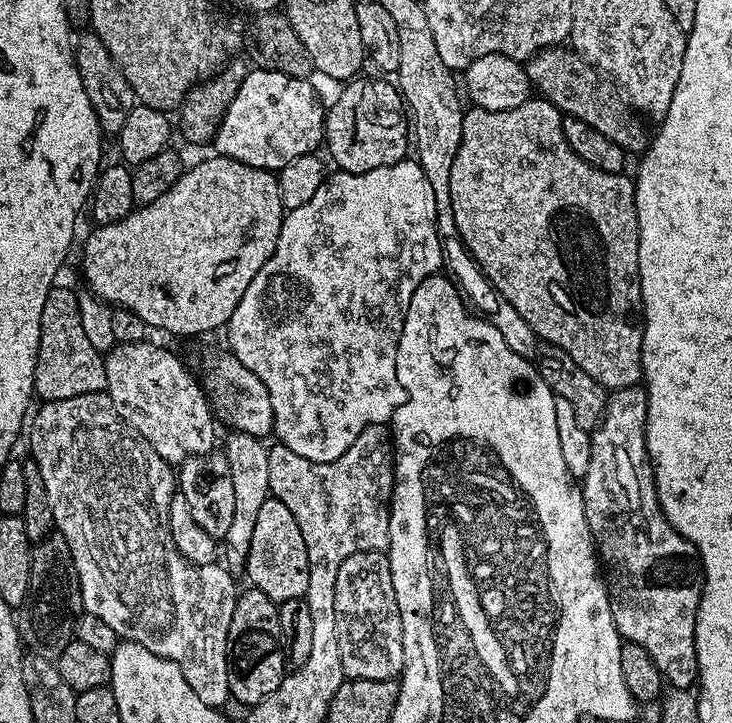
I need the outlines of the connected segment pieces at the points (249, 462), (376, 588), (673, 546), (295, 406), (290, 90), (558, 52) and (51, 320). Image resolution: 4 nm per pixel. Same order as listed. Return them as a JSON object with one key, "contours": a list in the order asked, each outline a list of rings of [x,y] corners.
{"contours":[[[[233,431],[228,440],[227,476],[234,482],[234,519],[230,522],[230,530],[222,538],[222,564],[233,577],[245,575],[250,554],[250,538],[254,534],[254,521],[258,519],[258,510],[262,502],[270,499],[270,462],[268,461],[269,445],[259,436],[251,436],[245,432]]],[[[383,551],[355,552],[338,566],[334,610],[338,654],[342,654],[345,677],[350,680],[396,680],[404,670],[402,618],[398,598],[394,598],[390,562]]],[[[631,384],[628,388],[617,388],[607,397],[604,405],[604,414],[600,417],[600,423],[592,432],[592,449],[590,450],[590,468],[582,478],[582,491],[584,494],[584,509],[586,510],[586,522],[590,526],[592,540],[596,544],[599,563],[602,565],[603,575],[608,586],[608,601],[610,602],[610,614],[614,626],[620,632],[621,637],[629,644],[642,646],[650,658],[654,658],[654,666],[658,666],[661,677],[669,680],[672,688],[691,689],[697,683],[696,671],[696,611],[700,605],[700,591],[704,589],[704,569],[700,567],[700,553],[686,537],[674,530],[672,523],[664,516],[660,509],[660,503],[656,497],[656,479],[652,477],[652,462],[648,459],[648,447],[644,441],[644,423],[646,422],[646,410],[648,409],[648,391],[640,384]]],[[[412,158],[394,162],[390,166],[378,166],[378,170],[365,172],[346,172],[336,170],[329,175],[322,186],[318,186],[318,194],[310,198],[302,206],[291,209],[284,217],[280,228],[280,237],[271,258],[254,274],[254,282],[246,286],[246,294],[238,302],[234,314],[228,319],[226,333],[232,355],[246,366],[246,370],[254,370],[258,378],[262,378],[262,386],[270,394],[272,403],[272,427],[274,436],[281,444],[285,444],[294,454],[302,454],[302,458],[310,458],[310,462],[334,462],[354,446],[354,438],[366,430],[371,424],[387,425],[398,406],[408,396],[398,382],[398,342],[402,338],[402,326],[406,322],[406,310],[410,310],[410,298],[414,298],[414,290],[427,278],[437,275],[444,264],[444,250],[440,246],[440,231],[436,228],[436,203],[434,190],[430,186],[430,178],[422,170],[422,166]]],[[[264,68],[249,71],[242,86],[236,90],[234,102],[222,118],[222,126],[214,141],[214,148],[219,155],[229,156],[246,166],[279,170],[294,158],[302,158],[307,152],[316,152],[324,140],[324,108],[312,89],[311,79],[299,80],[281,72],[268,72]]],[[[571,47],[546,48],[531,57],[526,67],[533,89],[564,116],[582,118],[582,122],[590,122],[594,130],[606,134],[610,142],[618,142],[618,146],[629,153],[640,154],[648,147],[650,136],[649,133],[644,133],[644,128],[640,125],[641,117],[633,111],[627,99],[611,83],[605,82],[597,70]]],[[[54,286],[50,294],[46,294],[46,306],[42,306],[40,319],[40,349],[36,359],[34,392],[44,402],[72,398],[87,392],[102,392],[108,387],[104,356],[94,350],[82,330],[78,295],[75,291],[60,287]]]]}

